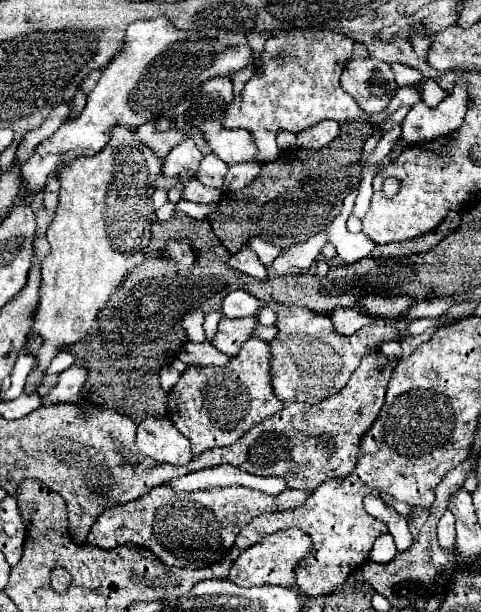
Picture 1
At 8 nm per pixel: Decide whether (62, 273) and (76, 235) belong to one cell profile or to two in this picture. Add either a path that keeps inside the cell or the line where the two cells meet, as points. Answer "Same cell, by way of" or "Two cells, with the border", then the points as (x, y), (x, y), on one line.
Same cell, by way of (76, 258)

